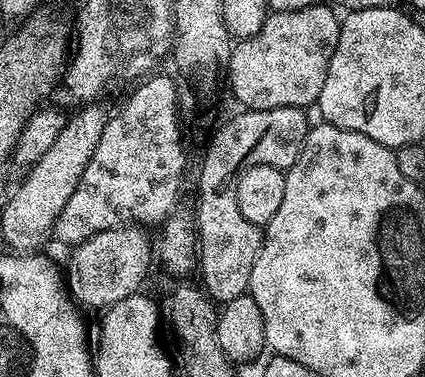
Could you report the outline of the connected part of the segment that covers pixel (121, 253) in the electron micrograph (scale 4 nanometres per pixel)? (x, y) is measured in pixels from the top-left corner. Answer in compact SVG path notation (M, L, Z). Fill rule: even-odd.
M126 226L123 228L112 228L103 230L95 234L89 240L84 240L82 244L76 245L73 252L73 276L77 281L72 281L71 294L80 304L86 304L89 308L104 310L110 308L115 302L119 302L128 296L138 295L142 291L141 283L145 280L145 275L149 272L149 263L155 260L155 244L149 241L149 236L144 227Z

